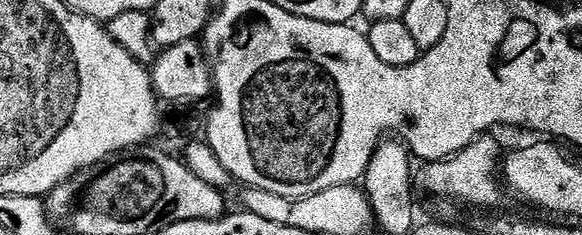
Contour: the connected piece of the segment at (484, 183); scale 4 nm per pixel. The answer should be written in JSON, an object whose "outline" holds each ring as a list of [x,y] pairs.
{"outline":[[[484,134],[448,160],[428,163],[423,172],[424,190],[436,192],[437,195],[444,196],[447,200],[456,200],[459,204],[472,204],[475,208],[497,207],[503,200],[505,188],[501,183],[499,144],[493,137],[494,135]]]}

